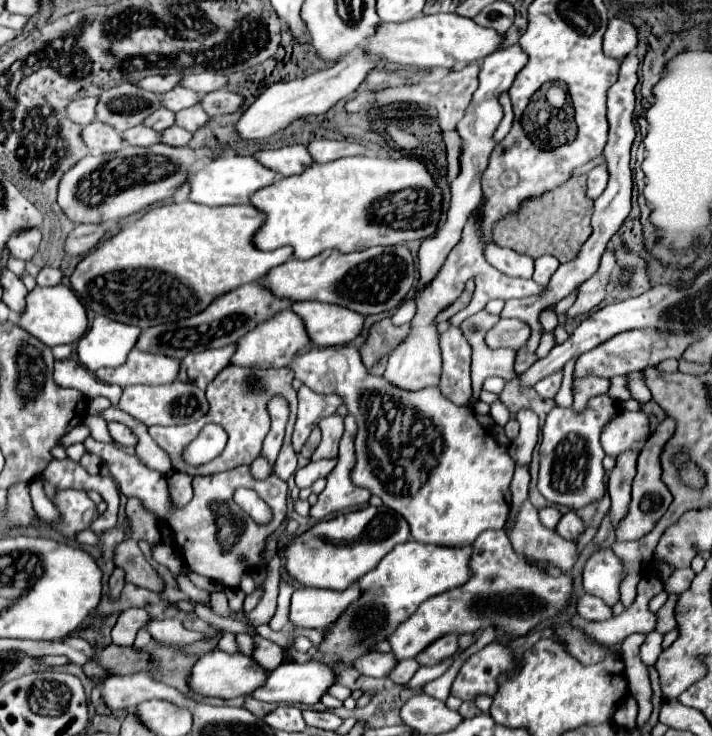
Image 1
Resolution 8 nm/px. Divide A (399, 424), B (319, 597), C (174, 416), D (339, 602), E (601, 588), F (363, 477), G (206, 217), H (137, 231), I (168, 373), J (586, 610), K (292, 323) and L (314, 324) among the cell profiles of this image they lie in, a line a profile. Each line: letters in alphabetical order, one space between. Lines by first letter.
A F
B D
C
E
G H
I
J
K
L

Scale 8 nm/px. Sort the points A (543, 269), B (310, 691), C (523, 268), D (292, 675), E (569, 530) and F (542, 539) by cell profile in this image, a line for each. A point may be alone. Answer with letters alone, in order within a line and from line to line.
A
B D
C
E
F

